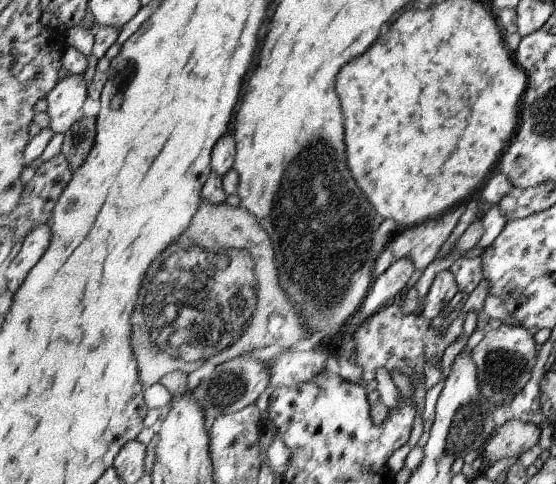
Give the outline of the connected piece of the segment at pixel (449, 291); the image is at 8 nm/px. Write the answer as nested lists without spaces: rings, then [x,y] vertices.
[[[449,268],[441,270],[434,277],[428,294],[424,298],[425,305],[422,315],[425,318],[433,319],[444,310],[452,308],[459,298],[459,288]]]

